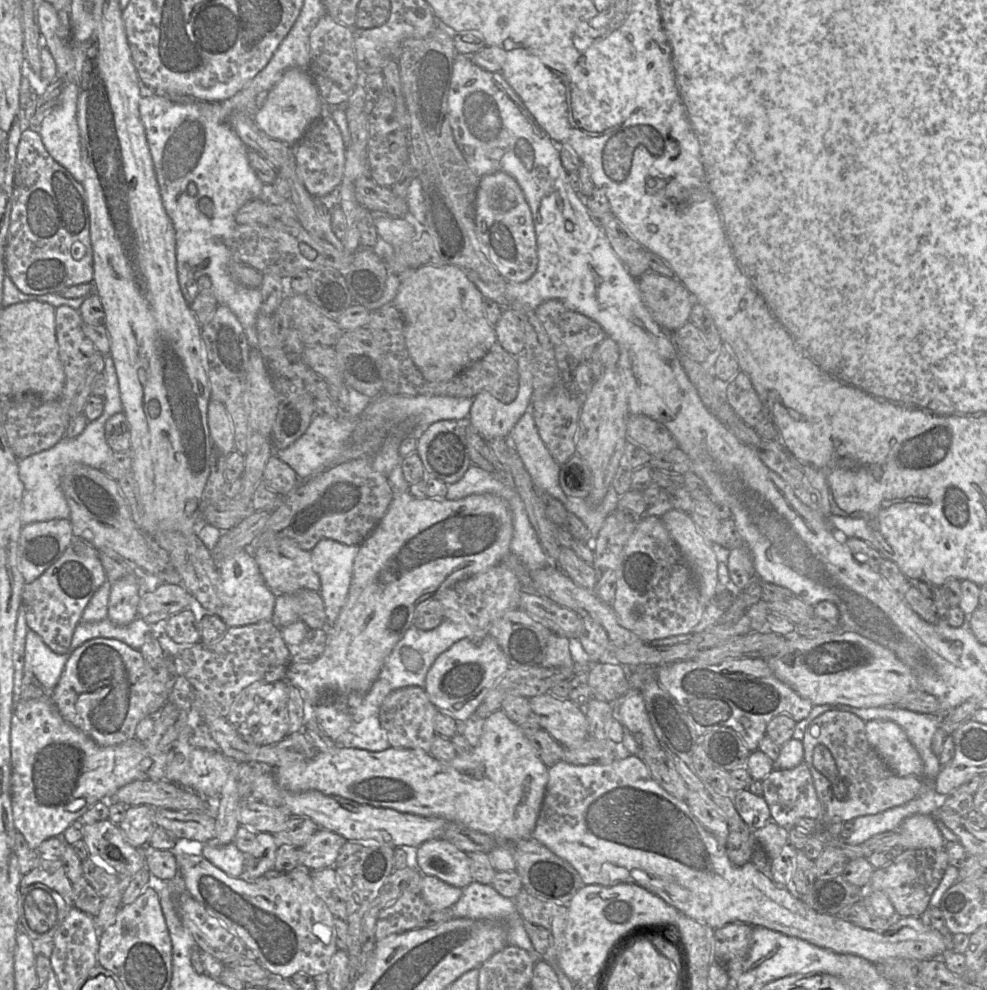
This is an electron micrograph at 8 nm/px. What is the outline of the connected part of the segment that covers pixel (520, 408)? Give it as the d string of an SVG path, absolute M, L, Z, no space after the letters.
M524 353L515 358L519 383L517 396L511 403L504 404L487 391L478 393L473 399L467 422L486 442L509 437L515 424L530 409L531 366Z

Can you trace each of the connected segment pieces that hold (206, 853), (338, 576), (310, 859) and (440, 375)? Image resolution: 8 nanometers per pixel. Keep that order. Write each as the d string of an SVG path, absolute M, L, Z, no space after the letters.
M233 842L225 845L205 843L202 855L211 864L232 878L238 878L243 871L245 855Z
M321 539L311 550L314 571L321 582L327 626L333 625L346 603L359 546Z
M319 829L300 847L301 867L308 871L333 867L346 841L335 832Z
M450 264L424 265L408 270L400 276L400 280L393 305L404 320L404 339L410 357L427 381L450 380L483 358L497 342L494 327L485 315L483 296L463 269Z

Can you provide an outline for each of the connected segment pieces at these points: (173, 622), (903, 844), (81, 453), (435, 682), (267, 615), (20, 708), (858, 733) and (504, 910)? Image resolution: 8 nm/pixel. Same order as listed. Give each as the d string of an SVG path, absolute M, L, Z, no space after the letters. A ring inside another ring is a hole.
M190 609L168 617L160 626L153 627L153 633L165 634L178 646L188 646L199 642L198 622Z
M915 814L906 818L899 829L900 849L944 848L945 840L930 815Z
M106 355L103 374L106 378L104 409L99 418L88 422L84 431L74 439L64 437L55 446L18 460L19 478L23 484L21 521L24 525L54 519L69 519L70 509L61 490L61 478L67 467L73 464L85 464L96 469L112 458L114 451L105 437L105 424L116 413L123 412L119 382L111 355Z
M487 635L483 640L464 638L436 658L427 672L423 688L439 712L458 722L464 722L475 713L486 695L509 667L504 652L493 636Z
M250 548L240 549L218 563L221 601L219 617L227 627L243 626L261 621L272 621L276 596L266 585Z
M50 691L38 699L20 700L11 719L10 795L14 826L28 846L37 850L50 837L62 837L66 828L97 802L108 801L122 786L135 780L161 781L170 760L170 750L151 754L136 738L113 746L100 746L83 731L66 722L50 699Z
M829 710L815 718L806 728L804 739L804 762L812 774L814 786L821 806L821 819L826 833L808 833L798 827L789 830L788 843L796 850L803 849L811 837L821 837L829 841L827 826L833 817L840 817L844 822L857 817L873 815L887 809L903 805L914 799L922 789L922 779L915 776L900 777L884 762L866 737L865 721L850 712Z
M473 881L462 889L461 897L450 909L454 918L501 922L508 945L526 950L535 963L543 960L525 930L514 900L500 895L491 885Z

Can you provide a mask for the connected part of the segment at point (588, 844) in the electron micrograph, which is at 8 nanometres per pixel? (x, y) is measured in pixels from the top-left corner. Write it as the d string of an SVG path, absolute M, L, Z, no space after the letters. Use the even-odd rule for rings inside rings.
M630 755L627 758L617 760L608 765L573 765L560 760L550 767L543 806L531 837L546 846L555 855L570 863L578 872L585 885L615 886L623 883L640 885L662 898L679 912L713 929L721 928L728 923L747 923L751 926L764 926L789 936L798 937L836 953L863 957L873 964L878 964L886 960L911 959L923 961L932 958L942 958L944 954L953 950L952 934L947 931L935 930L930 925L924 924L919 917L896 917L886 930L873 931L862 929L839 918L837 915L821 914L814 911L794 891L776 884L769 874L759 871L750 861L741 867L733 865L727 856L726 846L719 844L714 835L699 822L691 812L686 801L672 796L656 782L647 765L637 755Z

